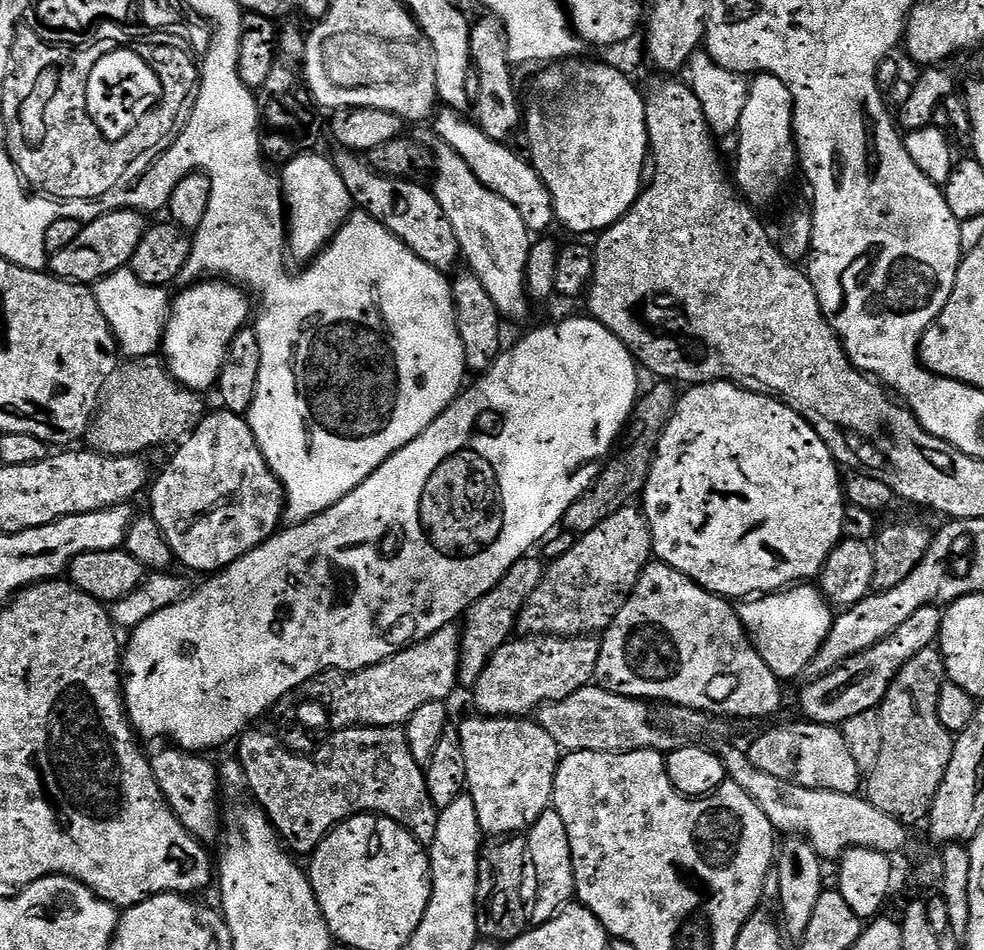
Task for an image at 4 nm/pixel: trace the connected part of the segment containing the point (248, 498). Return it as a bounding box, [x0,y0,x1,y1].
[150,410,286,574]

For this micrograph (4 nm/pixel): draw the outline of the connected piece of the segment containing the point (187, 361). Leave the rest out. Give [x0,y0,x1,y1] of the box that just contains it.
[162,278,250,394]

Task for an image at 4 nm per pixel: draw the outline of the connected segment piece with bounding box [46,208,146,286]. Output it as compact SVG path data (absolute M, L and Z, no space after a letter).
M115 208L112 212L104 212L98 218L87 221L81 227L78 238L74 238L74 242L70 242L70 246L66 246L66 250L58 250L51 253L49 264L46 264L47 271L53 276L59 276L62 280L73 280L75 284L87 284L92 286L97 281L118 271L127 269L132 263L132 255L138 246L140 239L144 237L146 231L145 213L136 212L133 208Z

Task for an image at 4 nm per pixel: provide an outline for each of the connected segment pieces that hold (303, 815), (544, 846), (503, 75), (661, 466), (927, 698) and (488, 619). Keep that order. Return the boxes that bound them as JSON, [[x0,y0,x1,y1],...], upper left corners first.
[[238,727,440,857],[526,811,576,925],[470,14,522,142],[642,380,846,598],[866,647,954,826],[458,554,545,690]]

